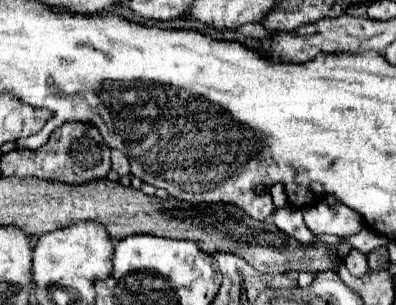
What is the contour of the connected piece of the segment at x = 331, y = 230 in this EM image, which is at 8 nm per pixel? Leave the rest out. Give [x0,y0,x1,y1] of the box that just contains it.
[303,200,363,236]

